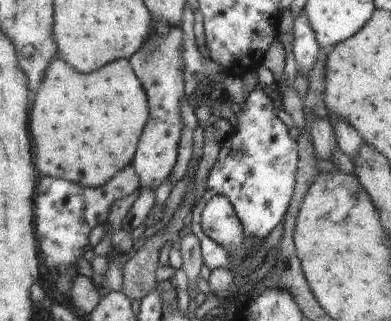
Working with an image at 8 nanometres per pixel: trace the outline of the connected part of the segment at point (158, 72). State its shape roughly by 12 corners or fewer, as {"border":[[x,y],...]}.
{"border":[[182,29],[131,56],[151,118],[131,164],[156,190],[181,138]]}

